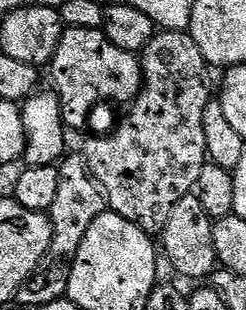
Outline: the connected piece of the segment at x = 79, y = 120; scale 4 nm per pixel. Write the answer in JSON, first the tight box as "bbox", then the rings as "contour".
{"bbox":[48,28,142,128],"contour":[[[65,28],[60,37],[60,45],[56,45],[54,60],[48,64],[48,75],[54,78],[53,94],[58,96],[58,104],[62,107],[62,120],[67,128],[82,127],[90,119],[97,103],[133,104],[142,90],[142,64],[139,56],[132,51],[116,49],[112,41],[100,29]]]}

